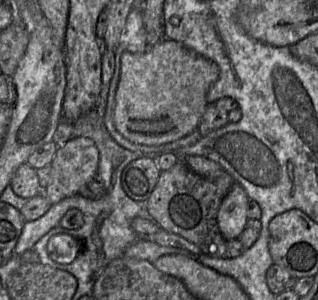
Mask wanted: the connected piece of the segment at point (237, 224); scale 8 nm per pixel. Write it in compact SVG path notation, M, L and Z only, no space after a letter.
M236 182L223 199L217 213L217 224L226 241L237 239L246 228L249 200L244 188Z

